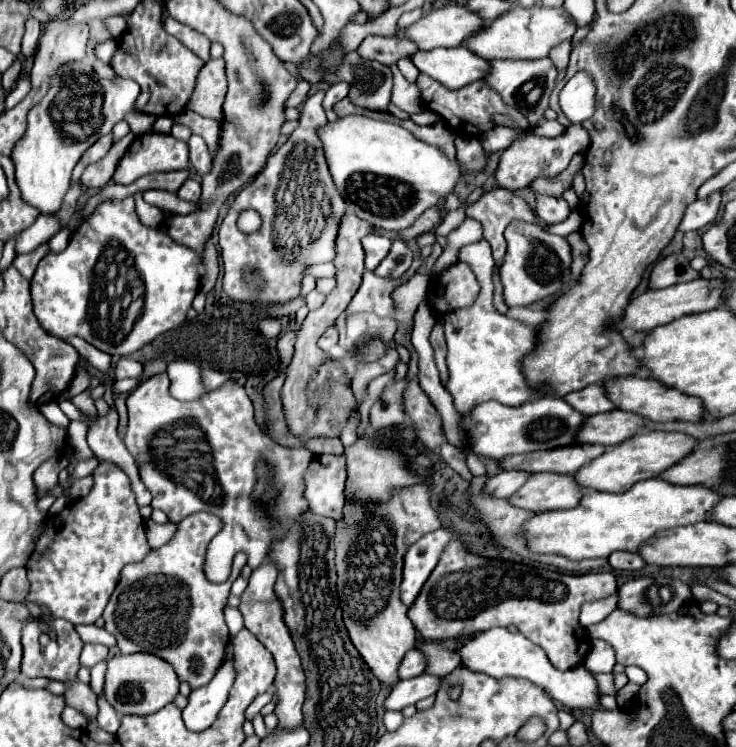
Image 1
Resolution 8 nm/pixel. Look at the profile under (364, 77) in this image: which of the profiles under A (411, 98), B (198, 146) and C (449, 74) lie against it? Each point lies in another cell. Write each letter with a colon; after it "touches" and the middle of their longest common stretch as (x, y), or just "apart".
A: touches (392, 83)
B: apart
C: apart

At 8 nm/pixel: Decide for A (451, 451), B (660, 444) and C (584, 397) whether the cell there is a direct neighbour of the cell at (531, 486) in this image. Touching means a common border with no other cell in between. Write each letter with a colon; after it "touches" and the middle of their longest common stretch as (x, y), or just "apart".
A: apart
B: touches (579, 483)
C: apart

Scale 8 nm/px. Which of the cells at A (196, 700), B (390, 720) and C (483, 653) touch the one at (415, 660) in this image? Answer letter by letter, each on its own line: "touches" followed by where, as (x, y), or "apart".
A: apart
B: apart
C: apart

